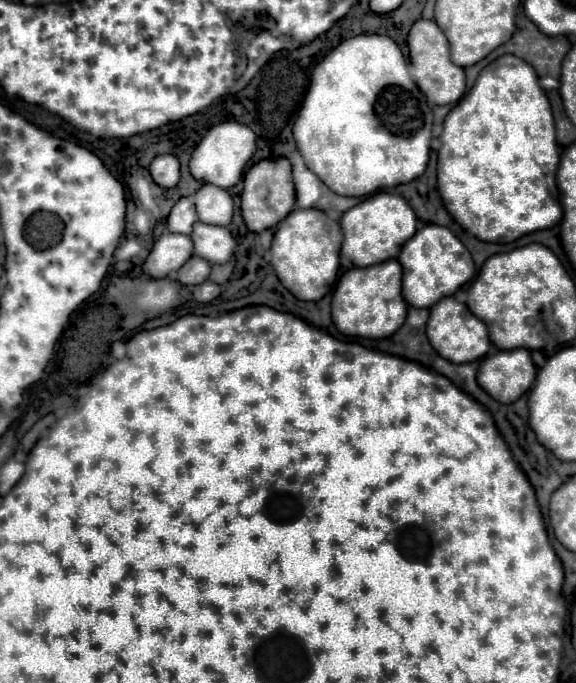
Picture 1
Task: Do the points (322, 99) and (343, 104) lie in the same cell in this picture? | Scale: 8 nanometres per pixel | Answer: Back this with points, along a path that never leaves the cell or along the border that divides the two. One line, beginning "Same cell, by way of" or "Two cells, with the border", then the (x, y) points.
Same cell, by way of (324, 98)

